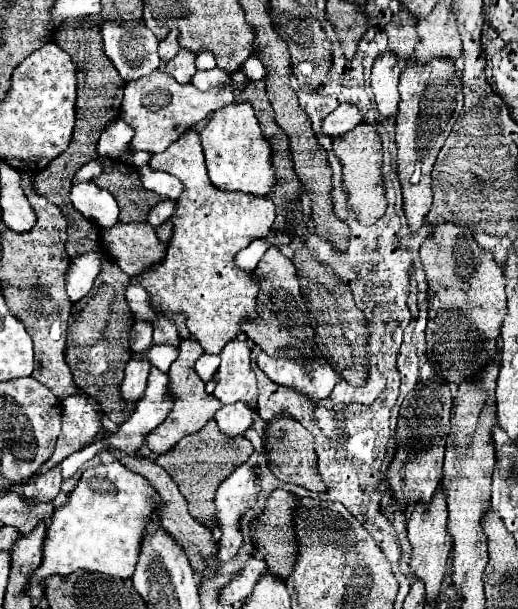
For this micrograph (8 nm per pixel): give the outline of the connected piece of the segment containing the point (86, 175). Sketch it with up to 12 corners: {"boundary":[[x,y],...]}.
{"boundary":[[97,160],[83,166],[79,174],[71,178],[73,184],[85,182],[101,174]]}

